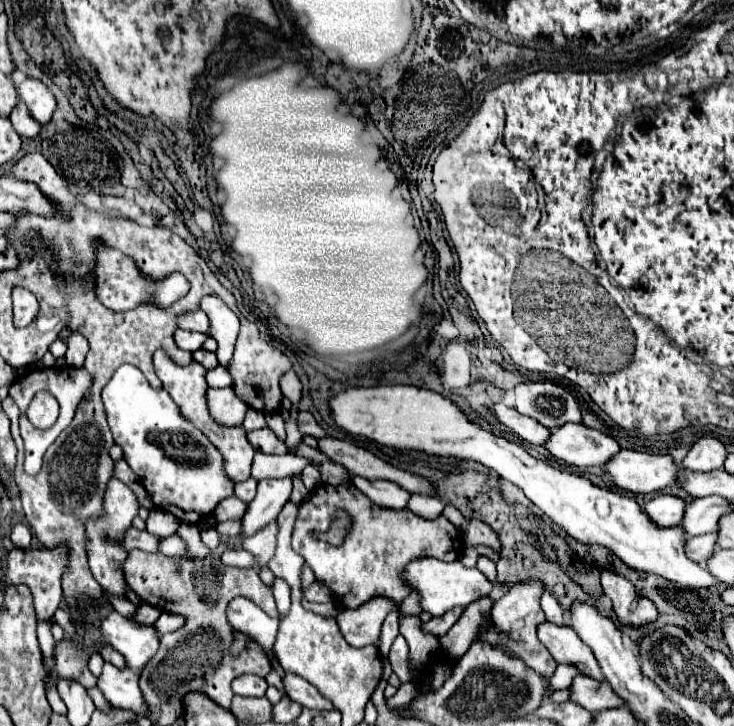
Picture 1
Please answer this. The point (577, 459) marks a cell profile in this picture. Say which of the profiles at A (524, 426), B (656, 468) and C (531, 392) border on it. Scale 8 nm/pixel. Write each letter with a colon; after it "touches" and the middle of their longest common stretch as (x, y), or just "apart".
A: touches (550, 438)
B: touches (611, 457)
C: touches (567, 423)

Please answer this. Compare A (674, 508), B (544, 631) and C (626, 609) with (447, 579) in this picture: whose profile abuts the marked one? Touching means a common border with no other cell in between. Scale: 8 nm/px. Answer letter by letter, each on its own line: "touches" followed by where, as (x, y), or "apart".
A: apart
B: apart
C: apart

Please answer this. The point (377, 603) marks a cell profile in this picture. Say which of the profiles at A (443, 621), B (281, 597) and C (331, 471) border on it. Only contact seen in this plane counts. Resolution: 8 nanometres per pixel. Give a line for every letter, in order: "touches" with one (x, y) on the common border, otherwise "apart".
A: apart
B: apart
C: apart

